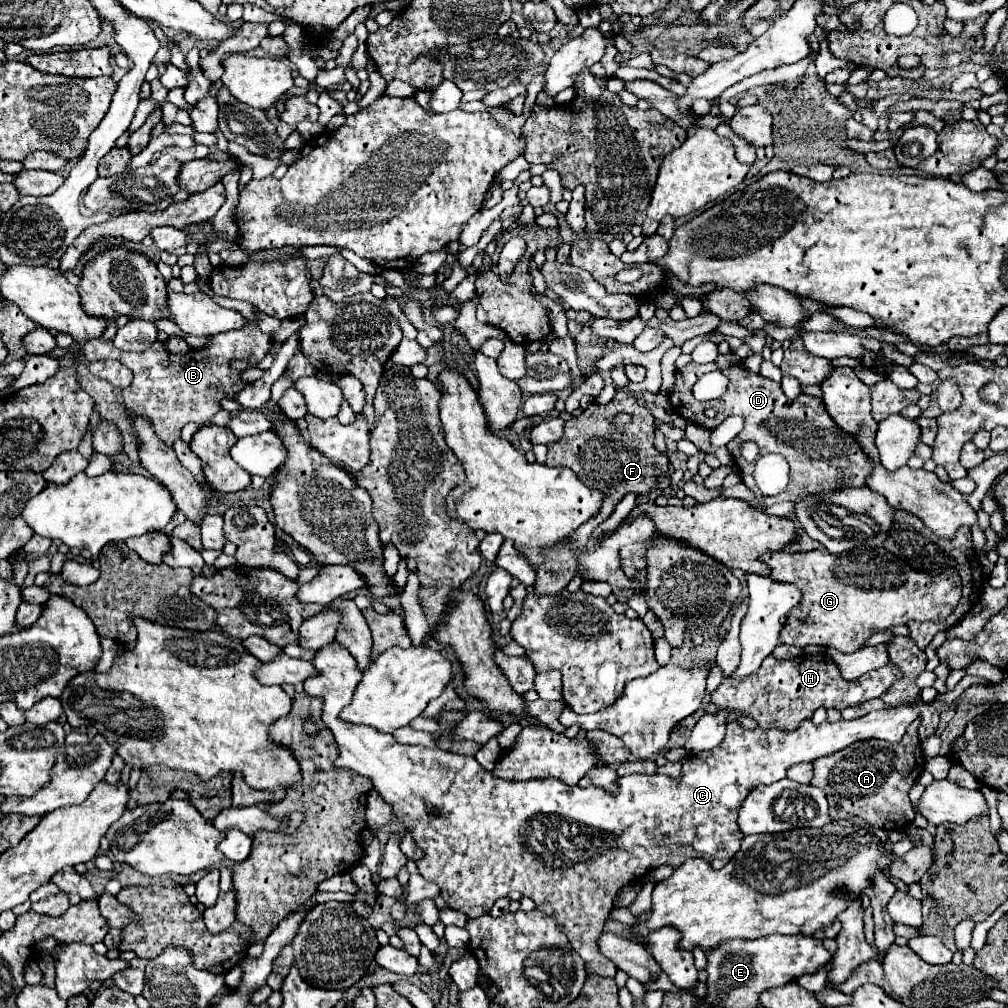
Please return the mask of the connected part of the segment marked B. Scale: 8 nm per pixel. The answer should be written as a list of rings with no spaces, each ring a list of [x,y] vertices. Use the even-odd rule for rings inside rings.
[[[249,323],[245,329],[227,333],[227,335],[215,335],[211,337],[211,345],[205,349],[191,349],[185,355],[173,355],[165,349],[163,343],[155,343],[145,353],[133,353],[133,351],[119,351],[111,341],[103,339],[91,339],[83,347],[85,361],[97,361],[97,359],[117,359],[123,365],[127,365],[133,371],[133,381],[127,389],[122,390],[124,405],[129,411],[147,417],[153,423],[153,429],[157,429],[157,435],[167,443],[173,445],[179,435],[181,427],[189,423],[191,419],[199,425],[209,425],[209,419],[221,409],[219,401],[223,397],[233,399],[235,393],[239,393],[245,383],[239,381],[239,373],[229,367],[231,359],[247,359],[249,363],[259,363],[271,347],[271,339],[263,335],[253,323]]]

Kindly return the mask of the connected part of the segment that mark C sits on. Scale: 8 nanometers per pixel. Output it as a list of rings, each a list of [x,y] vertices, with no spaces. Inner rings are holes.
[[[333,641],[321,647],[311,663],[317,671],[314,677],[304,682],[304,690],[311,696],[323,699],[321,719],[331,729],[341,749],[335,767],[347,767],[357,771],[359,775],[369,777],[379,795],[393,805],[393,811],[399,815],[399,819],[405,821],[407,829],[415,837],[417,847],[421,847],[424,853],[423,859],[417,861],[419,875],[441,889],[441,897],[447,901],[447,905],[463,911],[471,919],[489,913],[493,903],[509,891],[521,891],[525,897],[531,897],[537,903],[537,909],[555,917],[563,925],[569,941],[573,943],[573,949],[585,961],[585,971],[601,977],[615,977],[617,973],[615,963],[599,951],[597,939],[603,933],[603,923],[613,907],[613,899],[623,885],[637,879],[639,875],[647,875],[663,863],[679,867],[681,863],[685,863],[685,859],[691,857],[703,857],[715,869],[721,869],[725,863],[729,863],[729,859],[737,853],[741,845],[743,835],[737,827],[737,813],[745,797],[757,785],[779,781],[785,777],[785,771],[791,765],[813,763],[815,759],[841,751],[857,741],[883,739],[889,743],[899,743],[909,723],[919,719],[919,711],[915,711],[913,705],[901,705],[889,711],[871,711],[869,715],[855,721],[823,721],[821,725],[815,725],[811,719],[805,719],[795,731],[761,727],[745,729],[737,721],[731,721],[727,725],[727,735],[717,749],[693,753],[685,759],[679,779],[671,779],[659,773],[635,773],[619,777],[619,789],[615,793],[609,793],[599,787],[565,787],[565,783],[557,779],[521,783],[503,781],[499,777],[493,777],[491,771],[485,771],[475,761],[475,757],[445,753],[437,747],[429,749],[417,745],[401,745],[389,733],[381,733],[367,725],[345,723],[339,719],[339,713],[345,705],[349,705],[355,687],[363,677],[355,657],[345,647],[341,647],[341,643]],[[543,817],[561,817],[569,823],[577,823],[579,835],[585,835],[589,843],[577,845],[573,837],[565,839],[561,833],[541,833]]]

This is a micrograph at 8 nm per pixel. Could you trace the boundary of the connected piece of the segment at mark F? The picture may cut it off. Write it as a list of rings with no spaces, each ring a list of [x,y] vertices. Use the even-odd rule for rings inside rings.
[[[617,389],[617,395],[613,397],[611,403],[599,405],[591,403],[581,417],[571,417],[565,423],[565,433],[561,441],[549,445],[547,453],[547,465],[549,467],[569,467],[575,471],[575,475],[591,489],[597,489],[603,493],[603,505],[595,513],[591,521],[581,525],[577,531],[573,531],[569,541],[573,543],[579,551],[585,549],[589,535],[593,533],[595,527],[599,527],[617,507],[617,503],[627,495],[649,495],[653,485],[667,475],[669,467],[669,455],[655,451],[655,429],[653,429],[653,415],[649,413],[647,407],[641,407],[637,399],[623,389]],[[627,409],[631,415],[631,423],[625,427],[613,427],[613,417],[621,411]],[[659,467],[659,475],[653,475],[653,471]]]

